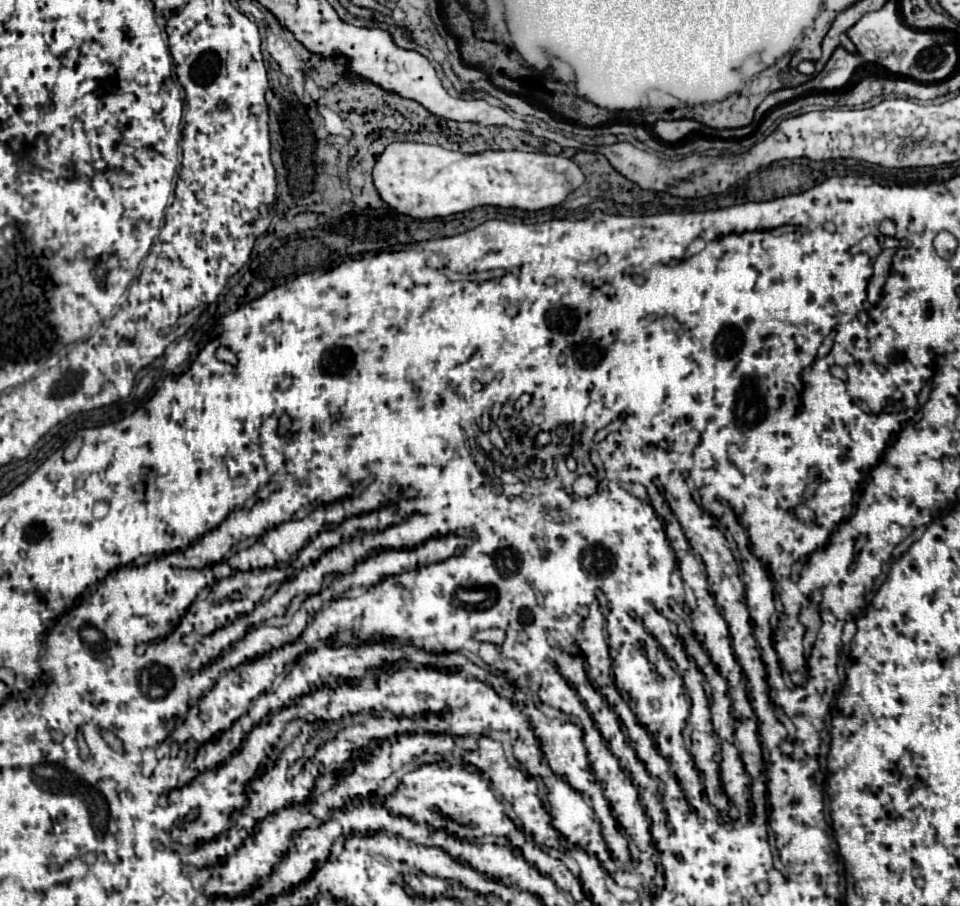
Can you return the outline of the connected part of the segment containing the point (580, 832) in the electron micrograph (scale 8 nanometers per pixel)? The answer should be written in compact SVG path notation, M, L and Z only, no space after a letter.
M558 776L558 784L546 784L546 788L548 788L548 800L550 800L550 812L552 812L552 826L560 832L560 836L562 836L570 846L578 846L578 848L586 850L588 854L594 854L594 856L600 860L600 864L612 866L612 864L614 864L614 858L612 858L612 854L610 854L606 842L604 842L604 836L602 836L602 822L600 822L600 816L598 816L598 812L594 810L593 804L592 810L592 808L582 800L582 796L578 796L578 792L576 792L574 788L570 788L570 784L566 784L566 780L562 780L560 776Z

